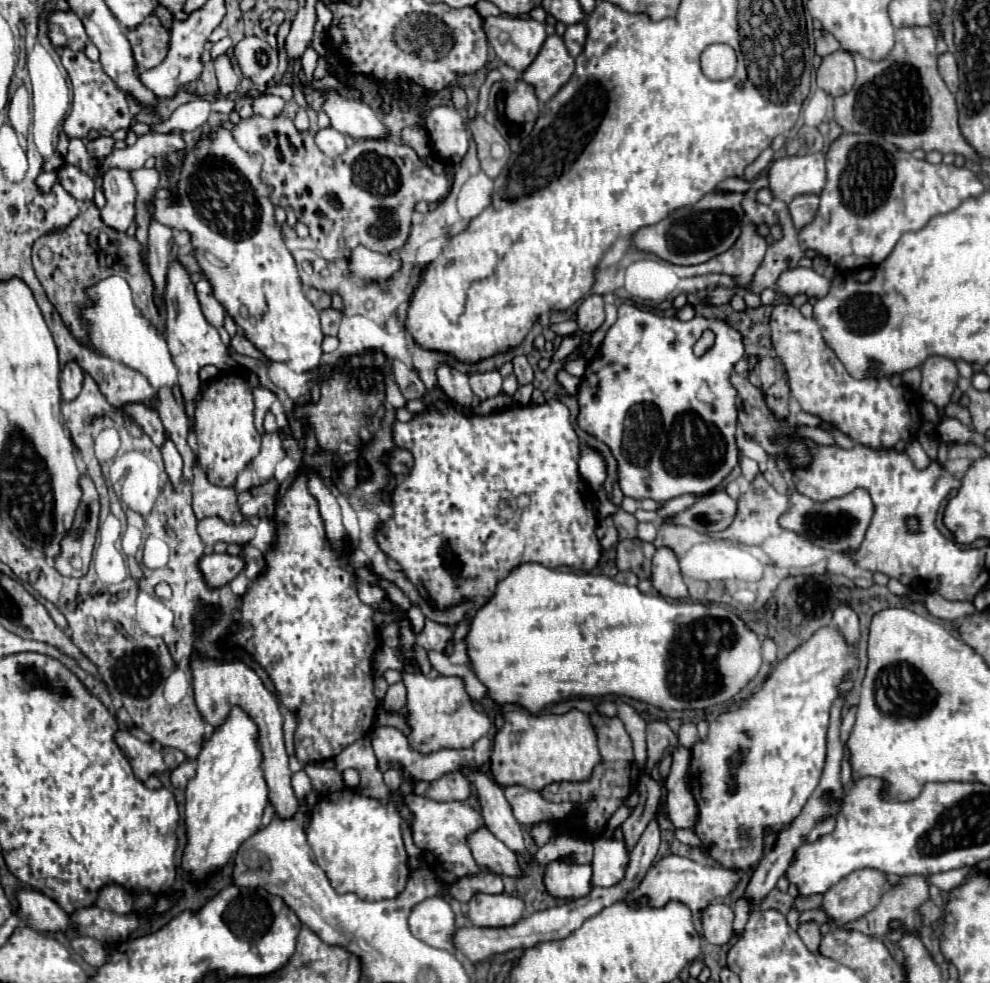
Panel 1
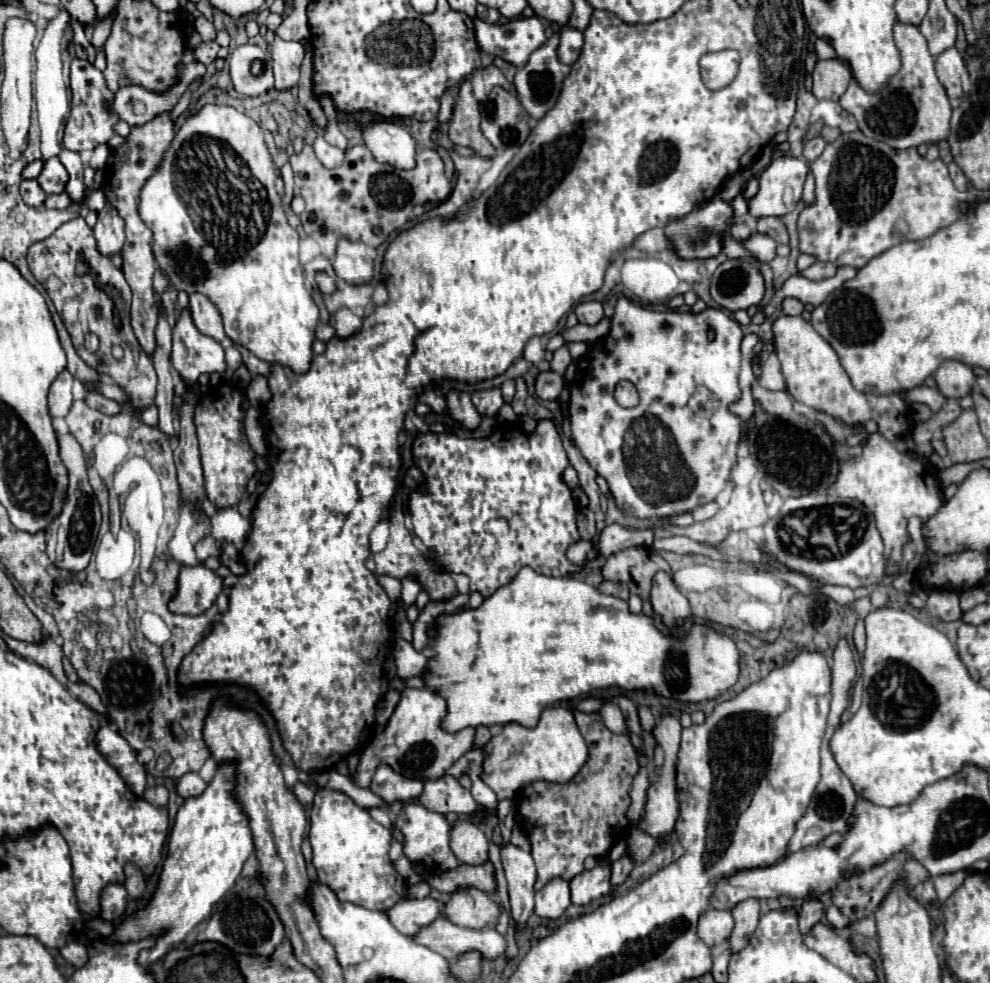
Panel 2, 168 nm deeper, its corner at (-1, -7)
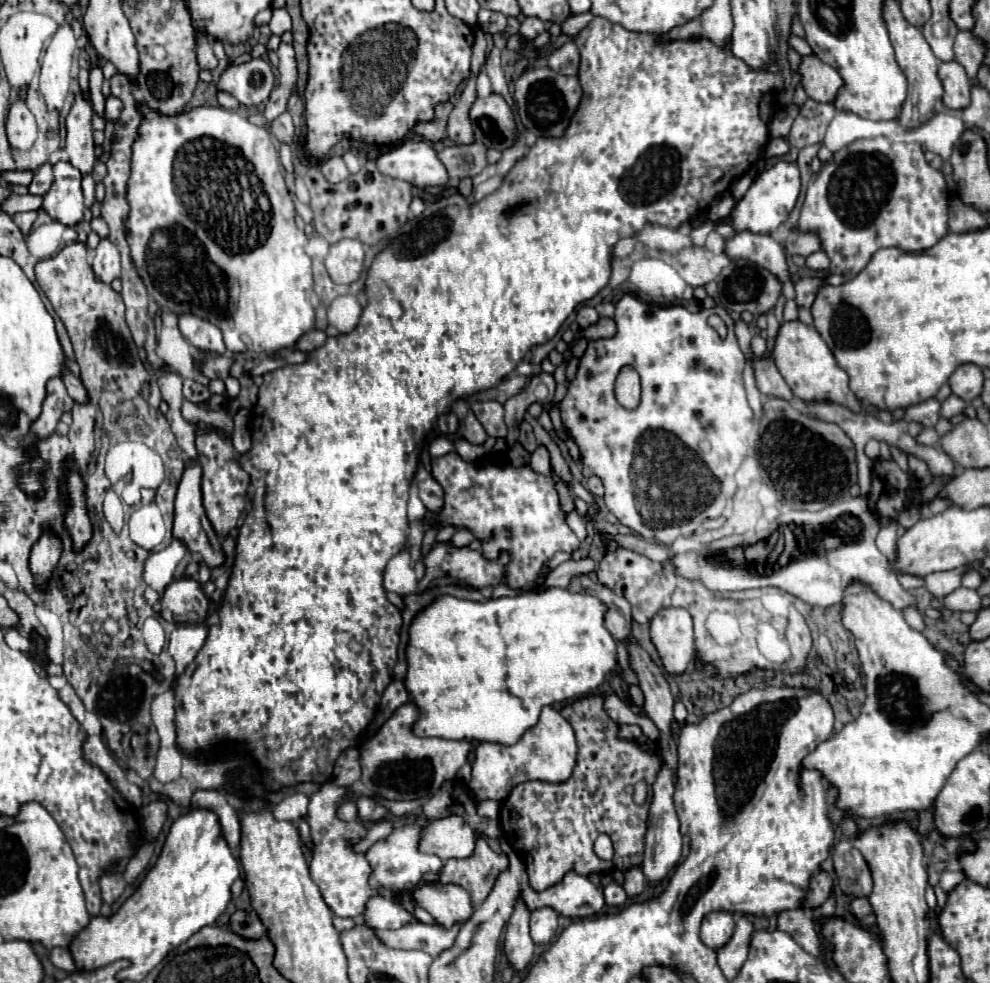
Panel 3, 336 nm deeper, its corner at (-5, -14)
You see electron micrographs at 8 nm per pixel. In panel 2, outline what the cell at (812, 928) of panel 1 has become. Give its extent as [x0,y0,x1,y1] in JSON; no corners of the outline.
[798,900,824,934]

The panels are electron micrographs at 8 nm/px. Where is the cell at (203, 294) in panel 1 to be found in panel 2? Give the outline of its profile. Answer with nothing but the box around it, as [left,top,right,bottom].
[188,292,226,342]

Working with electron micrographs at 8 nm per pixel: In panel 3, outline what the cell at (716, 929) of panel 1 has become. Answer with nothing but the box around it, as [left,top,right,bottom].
[700,911,734,949]

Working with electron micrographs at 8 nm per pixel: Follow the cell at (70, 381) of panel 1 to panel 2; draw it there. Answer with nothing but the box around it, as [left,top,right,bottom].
[48,370,74,418]

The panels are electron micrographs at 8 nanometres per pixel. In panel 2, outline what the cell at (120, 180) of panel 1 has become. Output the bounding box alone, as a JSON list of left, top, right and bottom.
[96,204,124,256]

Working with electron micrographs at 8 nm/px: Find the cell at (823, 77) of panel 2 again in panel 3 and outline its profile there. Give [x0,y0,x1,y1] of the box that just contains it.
[800,55,844,103]

